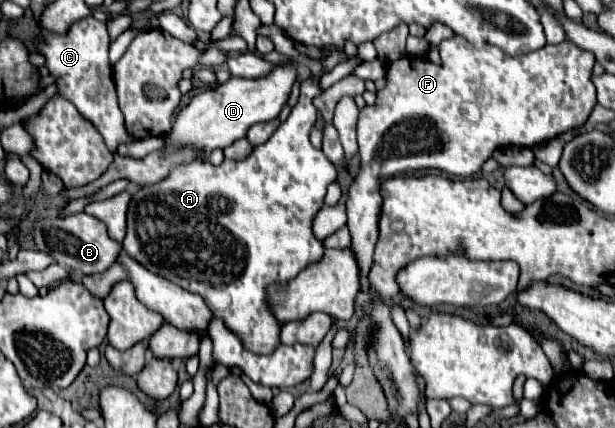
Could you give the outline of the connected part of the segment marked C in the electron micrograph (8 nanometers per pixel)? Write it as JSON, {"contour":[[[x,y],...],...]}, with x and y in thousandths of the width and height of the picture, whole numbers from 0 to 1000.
{"contour":[[[143,37],[133,51],[120,51],[107,79],[78,79],[68,75],[68,98],[62,117],[75,131],[75,154],[81,173],[91,178],[94,215],[107,224],[137,276],[143,276],[159,308],[166,313],[172,341],[189,355],[195,332],[215,332],[218,322],[202,299],[202,276],[189,238],[185,192],[182,192],[182,150],[176,140],[176,75],[172,56]]]}

